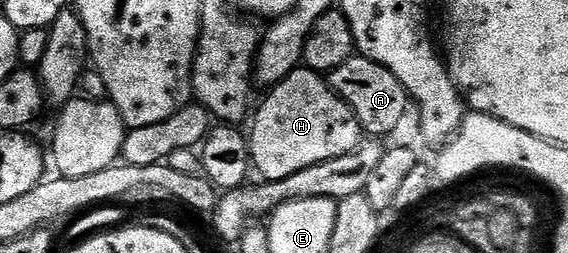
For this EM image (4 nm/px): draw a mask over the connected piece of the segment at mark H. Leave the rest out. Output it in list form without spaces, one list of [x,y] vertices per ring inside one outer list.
[[[299,70],[284,78],[279,84],[269,89],[266,101],[253,113],[254,125],[248,128],[250,142],[250,158],[252,168],[258,172],[263,181],[288,178],[288,174],[296,174],[313,164],[319,164],[332,158],[340,158],[364,143],[364,133],[358,125],[358,119],[352,109],[342,101],[319,73]]]

